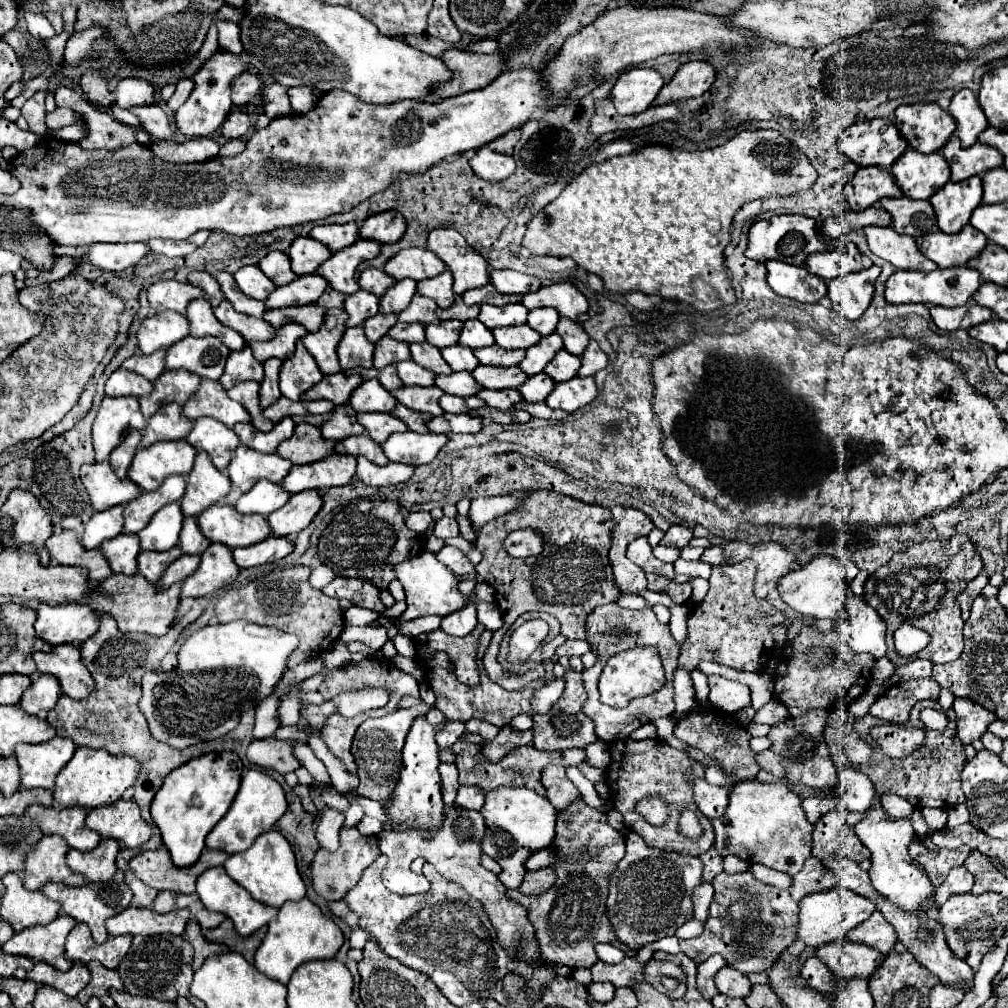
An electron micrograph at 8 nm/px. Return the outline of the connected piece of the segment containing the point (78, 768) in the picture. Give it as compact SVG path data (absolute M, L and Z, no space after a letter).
M78 747L74 757L64 765L64 769L56 777L54 787L54 801L60 807L70 805L82 805L82 807L100 807L110 805L122 797L122 793L134 785L142 765L138 759L130 755L112 755L104 749L92 749L92 747Z

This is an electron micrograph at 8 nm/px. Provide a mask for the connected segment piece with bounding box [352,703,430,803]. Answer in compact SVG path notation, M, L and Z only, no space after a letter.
M420 703L416 707L398 709L390 715L378 717L378 719L366 719L358 727L358 733L354 735L354 741L352 741L352 755L354 755L354 761L358 765L358 777L360 777L358 793L360 795L374 799L374 801L380 801L380 803L386 803L390 799L394 785L398 783L404 739L412 727L412 721L418 715L426 715L428 711L430 711L430 707L426 703Z

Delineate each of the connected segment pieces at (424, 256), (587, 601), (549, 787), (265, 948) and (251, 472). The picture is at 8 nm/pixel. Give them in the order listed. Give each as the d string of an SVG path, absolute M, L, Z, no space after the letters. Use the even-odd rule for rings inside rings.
M404 249L398 255L394 255L386 265L384 271L398 279L414 279L414 281L422 281L428 277L436 277L442 271L446 271L444 261L440 261L434 253L430 253L428 249Z
M534 489L522 497L520 505L506 513L504 523L518 523L518 527L534 527L544 535L544 553L530 559L510 559L504 547L498 547L500 517L488 521L478 529L476 547L484 559L476 565L476 573L496 591L496 605L502 613L504 627L492 637L492 643L482 659L488 677L502 685L502 665L494 657L494 645L502 641L510 625L526 611L544 611L560 621L560 633L566 639L584 639L586 617L598 605L614 603L620 589L614 583L608 549L614 531L614 519L608 507L588 505L562 493Z
M548 765L544 769L542 785L548 793L548 801L556 807L558 813L566 811L568 805L580 797L580 791L572 785L572 781L564 773L564 767L560 765Z
M308 897L298 903L286 901L280 907L278 915L268 923L268 933L256 951L254 963L258 971L286 985L298 965L312 959L332 959L342 947L342 943L344 937L340 927L332 919L322 915L320 907L314 905Z
M240 445L228 465L228 477L234 485L238 485L242 491L250 491L258 479L268 479L272 483L280 483L292 463L288 459L274 455L264 455L254 449L248 449L246 445Z

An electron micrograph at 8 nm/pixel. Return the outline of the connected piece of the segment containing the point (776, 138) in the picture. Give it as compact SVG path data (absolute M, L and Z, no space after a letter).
M758 129L758 131L740 131L736 137L732 137L728 143L706 149L706 151L682 151L682 149L668 149L662 145L648 145L640 151L622 155L622 157L612 157L600 165L592 165L584 169L572 183L566 185L566 189L550 203L546 205L530 223L526 229L526 235L522 239L522 245L532 253L532 255L556 255L556 257L572 257L578 267L586 269L588 273L598 275L604 281L604 287L612 293L630 293L630 291L642 291L646 295L660 295L664 299L676 299L692 305L696 311L714 311L724 305L730 305L736 301L732 283L726 275L726 265L722 259L722 251L730 241L730 223L734 219L734 213L746 203L754 199L766 199L770 195L780 195L788 197L798 191L806 191L816 183L816 169L808 161L808 157L786 137L782 137L774 129Z

